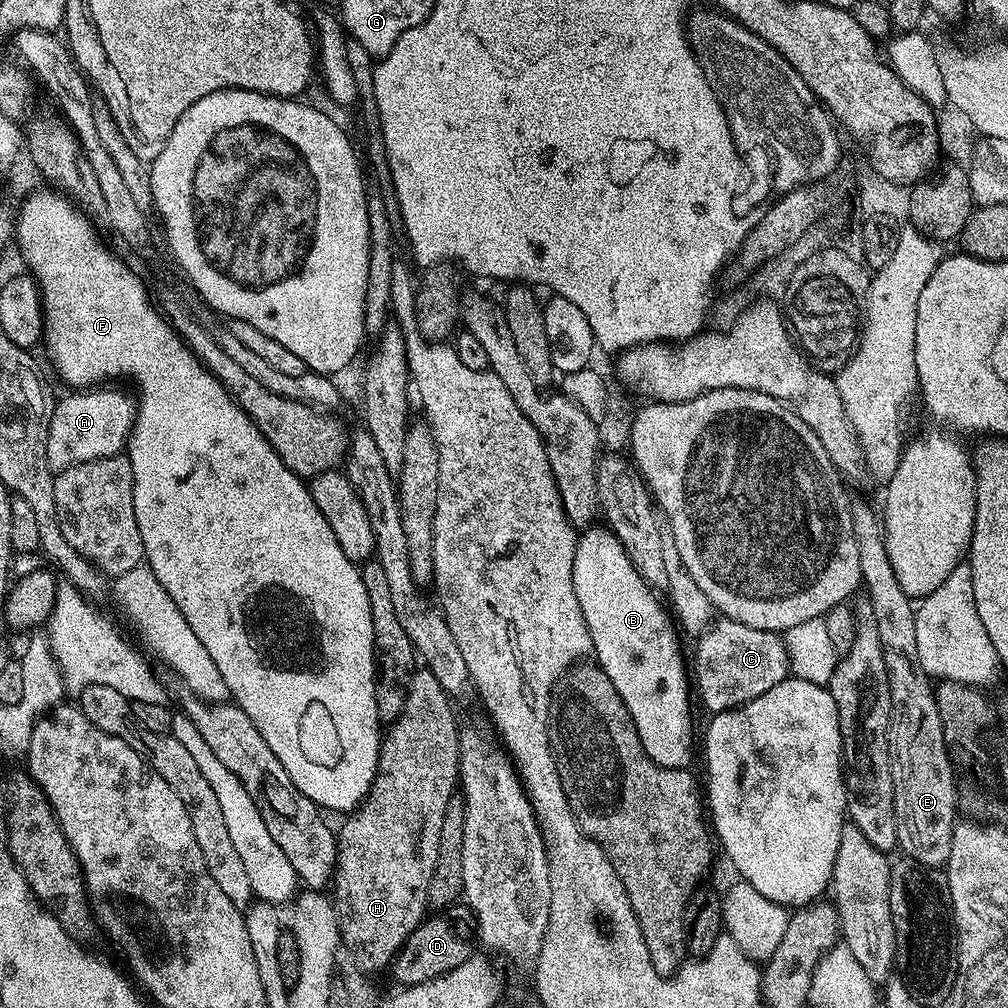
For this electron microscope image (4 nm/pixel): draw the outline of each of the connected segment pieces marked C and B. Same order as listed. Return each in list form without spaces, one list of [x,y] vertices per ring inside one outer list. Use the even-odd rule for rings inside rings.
[[[716,618],[700,633],[695,644],[694,688],[700,691],[700,700],[709,708],[709,713],[740,708],[766,694],[766,690],[774,690],[778,682],[789,679],[788,651],[777,633],[754,630],[737,620]]]
[[[589,526],[579,533],[576,542],[576,553],[572,561],[572,594],[578,598],[580,619],[584,620],[588,627],[588,638],[592,643],[595,663],[606,674],[606,678],[610,678],[610,682],[614,682],[614,690],[618,690],[626,710],[630,710],[630,718],[638,730],[638,738],[642,742],[648,757],[663,768],[688,768],[692,760],[692,700],[688,697],[688,688],[690,692],[690,672],[689,669],[688,672],[684,669],[684,656],[680,653],[680,640],[676,637],[676,630],[678,632],[677,625],[674,623],[669,609],[667,607],[664,609],[660,605],[660,600],[656,597],[659,595],[654,591],[652,585],[644,581],[642,574],[638,574],[638,570],[633,566],[626,554],[622,542],[618,542],[618,538],[612,532],[612,529],[607,526],[596,527]]]

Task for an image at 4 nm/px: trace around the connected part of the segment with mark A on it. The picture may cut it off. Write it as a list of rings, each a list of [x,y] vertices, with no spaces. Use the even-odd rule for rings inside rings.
[[[93,386],[87,390],[72,390],[67,394],[69,396],[61,395],[56,401],[46,438],[48,466],[53,473],[66,470],[70,466],[97,460],[103,456],[121,455],[125,451],[128,435],[132,433],[132,427],[136,421],[136,400],[131,395],[128,397],[126,393],[119,392],[116,386]]]

